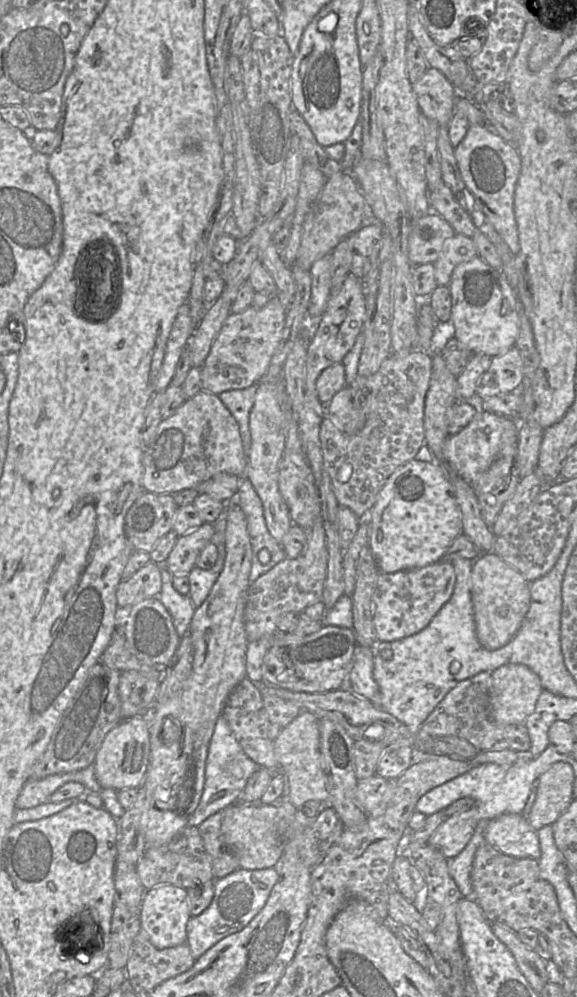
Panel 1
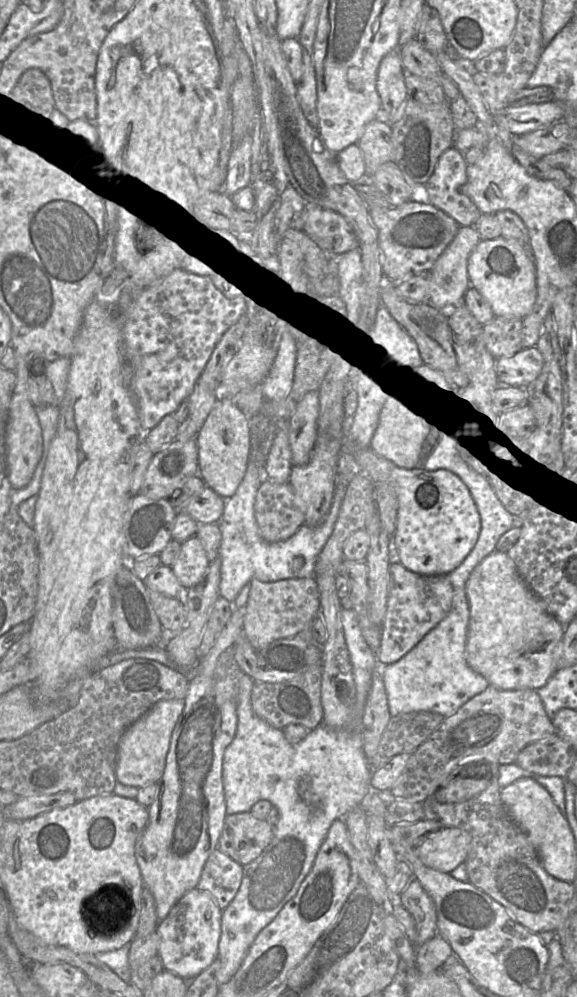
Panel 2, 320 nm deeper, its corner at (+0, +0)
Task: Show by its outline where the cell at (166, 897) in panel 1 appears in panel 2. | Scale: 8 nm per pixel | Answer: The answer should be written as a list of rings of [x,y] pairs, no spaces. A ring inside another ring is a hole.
[[[195,888],[184,894],[156,929],[159,937],[158,957],[164,971],[191,981],[207,969],[218,955],[221,918],[222,910],[208,892]]]

